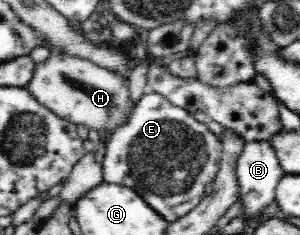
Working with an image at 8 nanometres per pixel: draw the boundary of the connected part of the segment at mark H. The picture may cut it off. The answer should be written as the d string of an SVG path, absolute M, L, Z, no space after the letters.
M52 54L42 63L37 63L33 67L33 76L24 89L61 119L67 119L76 125L81 123L88 129L105 127L107 133L119 127L119 123L127 119L135 105L129 99L129 83L91 61L63 54Z

